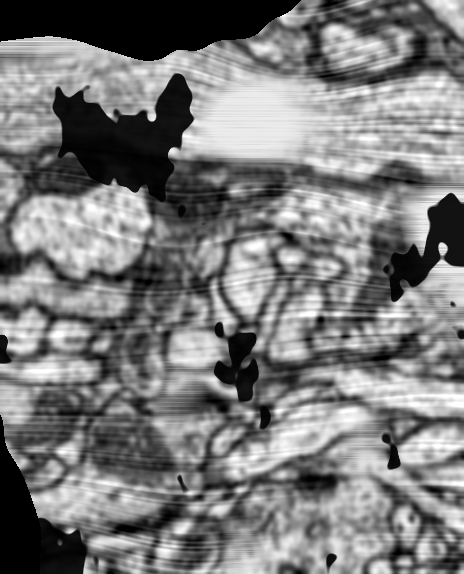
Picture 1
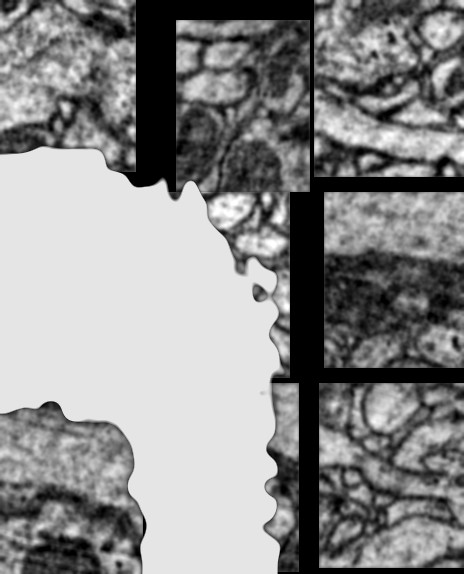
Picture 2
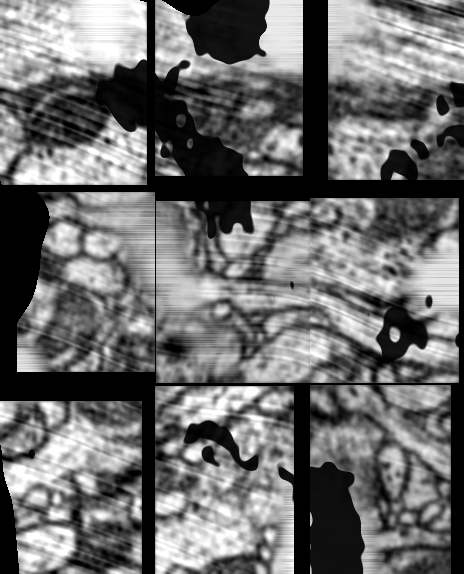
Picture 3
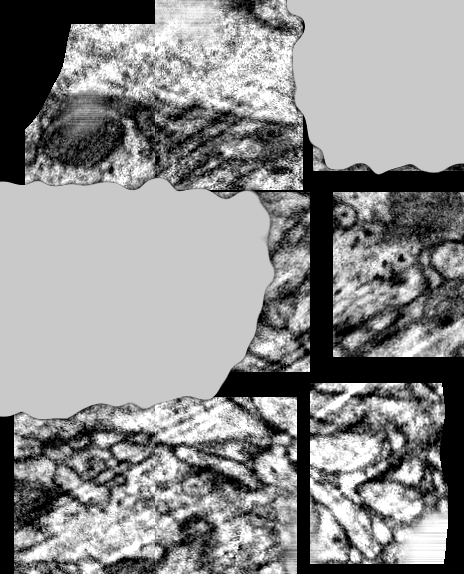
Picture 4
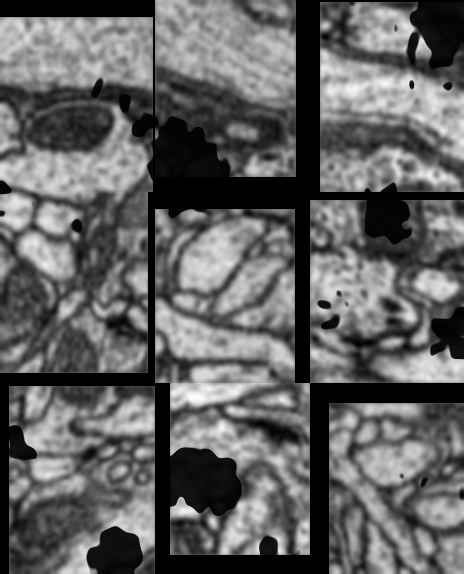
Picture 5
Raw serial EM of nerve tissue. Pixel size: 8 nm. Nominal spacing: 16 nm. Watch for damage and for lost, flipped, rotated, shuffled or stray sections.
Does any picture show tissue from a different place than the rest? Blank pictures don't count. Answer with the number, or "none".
none

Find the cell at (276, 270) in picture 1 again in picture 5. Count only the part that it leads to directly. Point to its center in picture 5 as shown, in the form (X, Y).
(209, 260)

